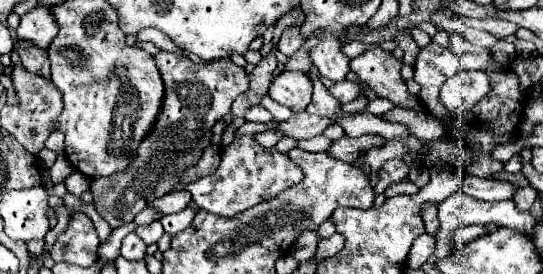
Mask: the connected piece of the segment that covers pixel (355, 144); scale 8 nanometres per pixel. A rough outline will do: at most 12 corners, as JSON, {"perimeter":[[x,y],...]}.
{"perimeter":[[343,136],[329,146],[335,160],[357,160],[361,150],[383,146],[385,138]]}

